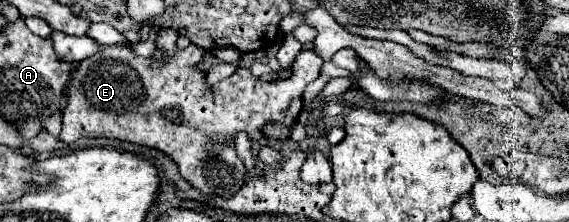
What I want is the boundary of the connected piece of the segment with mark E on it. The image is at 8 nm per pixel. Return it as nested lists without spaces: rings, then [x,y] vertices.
[[[162,29],[156,35],[156,47],[168,53],[166,63],[156,63],[150,57],[138,57],[124,45],[104,45],[100,53],[84,59],[76,67],[74,79],[70,83],[68,105],[64,107],[64,115],[62,115],[64,127],[60,139],[64,143],[74,143],[80,137],[106,137],[106,139],[120,139],[120,141],[158,149],[176,163],[180,175],[202,195],[230,199],[246,181],[244,163],[238,159],[232,147],[234,133],[246,131],[256,141],[254,127],[264,127],[266,123],[280,123],[284,127],[292,127],[302,109],[302,91],[308,83],[320,77],[320,67],[324,61],[318,57],[314,49],[308,49],[296,57],[292,65],[292,77],[286,81],[264,83],[256,79],[250,73],[250,69],[238,67],[232,77],[216,85],[204,85],[206,73],[200,71],[196,63],[202,60],[205,50],[196,45],[190,45],[184,51],[178,49],[176,35],[178,33],[174,29]]]

